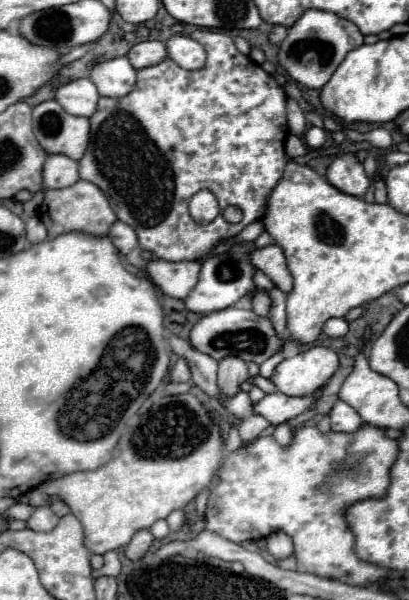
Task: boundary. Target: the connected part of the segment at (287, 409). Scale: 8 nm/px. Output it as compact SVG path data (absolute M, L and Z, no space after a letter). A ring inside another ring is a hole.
M318 391L302 397L288 397L284 393L270 393L260 403L254 405L254 409L264 415L272 425L280 425L304 411L308 411L316 403Z

